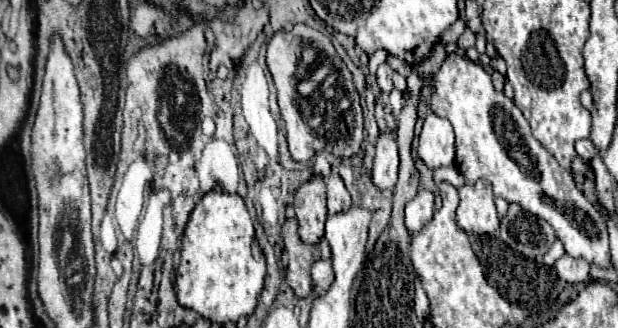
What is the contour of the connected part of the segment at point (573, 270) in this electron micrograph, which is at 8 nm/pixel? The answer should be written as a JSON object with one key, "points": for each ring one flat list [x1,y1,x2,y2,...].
{"points":[[564,254,558,262,556,262,556,272,562,280,576,284,576,282,584,282,590,278,590,264,582,258,572,258,568,254]]}

